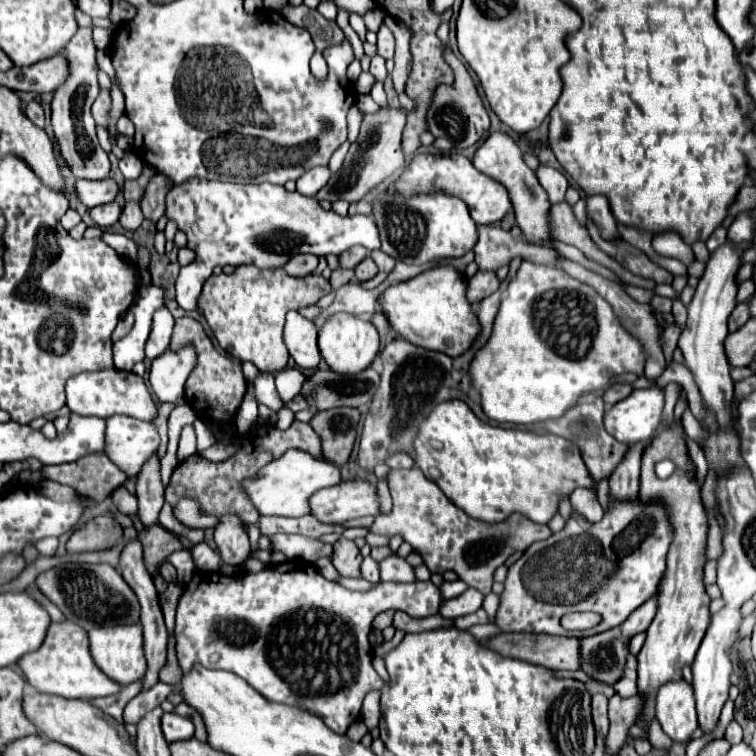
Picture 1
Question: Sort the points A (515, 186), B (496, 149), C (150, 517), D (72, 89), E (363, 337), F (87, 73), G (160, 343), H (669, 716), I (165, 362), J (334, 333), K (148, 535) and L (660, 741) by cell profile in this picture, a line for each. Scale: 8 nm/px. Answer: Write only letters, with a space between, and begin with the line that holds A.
A B
C
D F
E J
G
H
I
K
L

